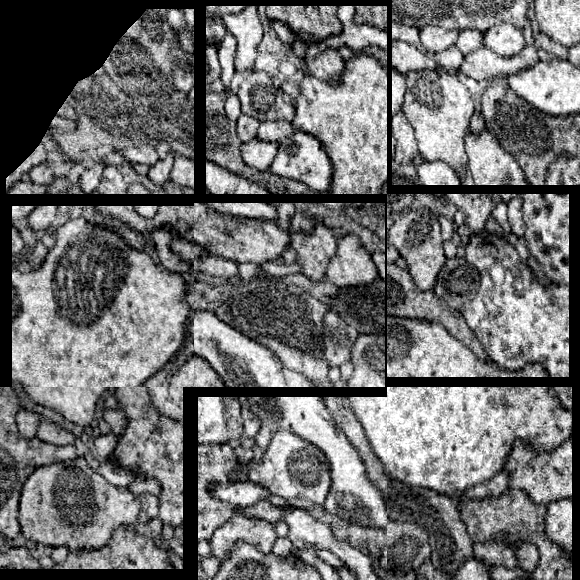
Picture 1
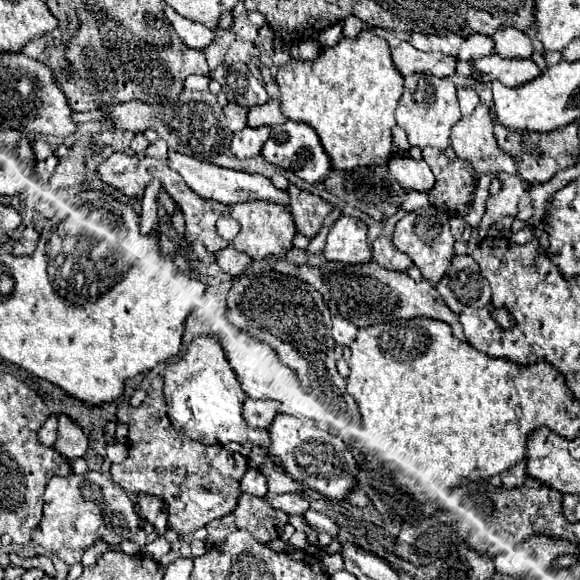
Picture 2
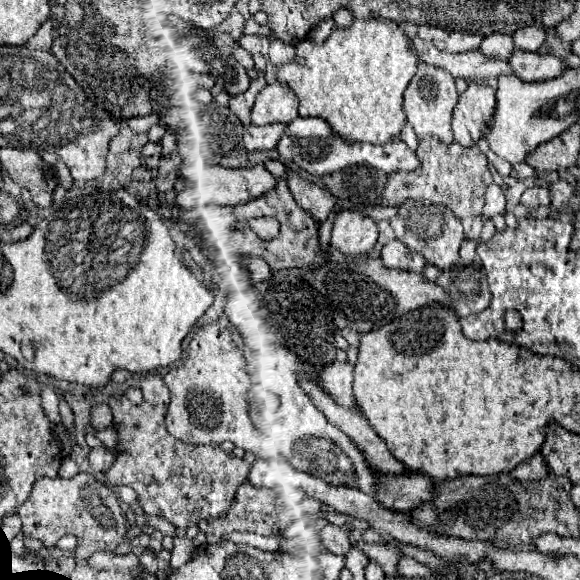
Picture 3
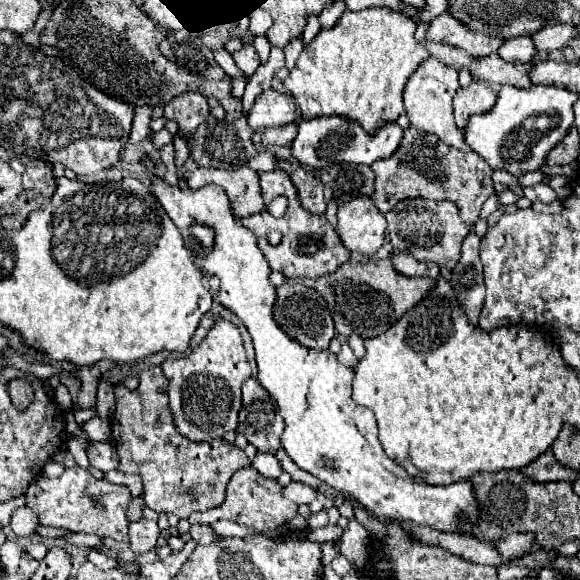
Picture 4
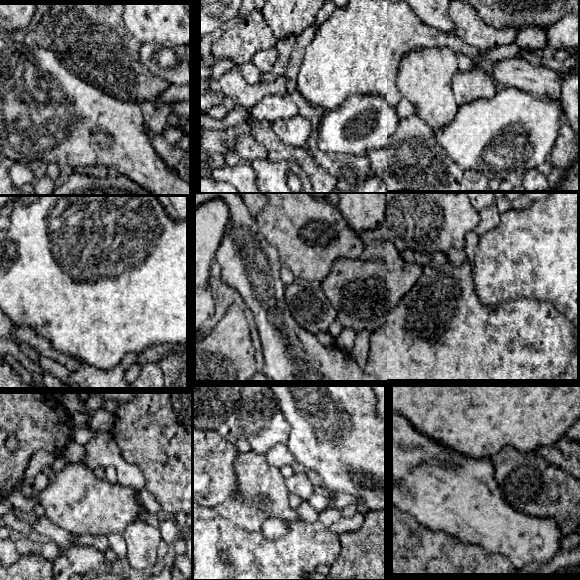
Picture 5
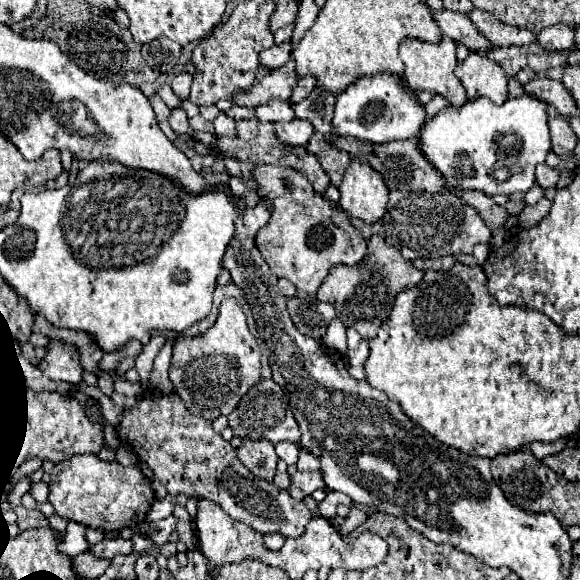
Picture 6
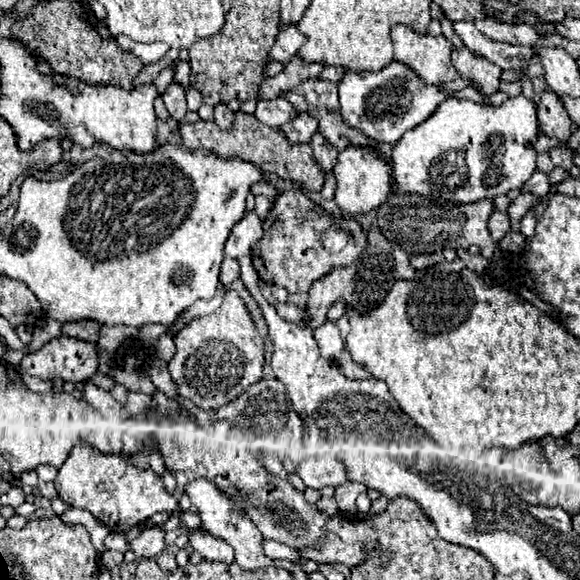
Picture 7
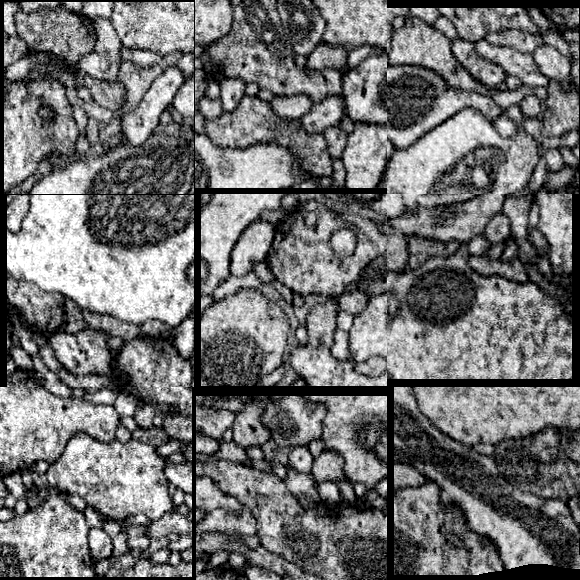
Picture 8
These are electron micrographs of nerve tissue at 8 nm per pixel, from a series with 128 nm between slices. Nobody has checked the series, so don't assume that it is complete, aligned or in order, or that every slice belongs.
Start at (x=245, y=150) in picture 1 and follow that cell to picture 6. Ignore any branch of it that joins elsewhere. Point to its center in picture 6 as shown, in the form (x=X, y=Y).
(x=297, y=133)

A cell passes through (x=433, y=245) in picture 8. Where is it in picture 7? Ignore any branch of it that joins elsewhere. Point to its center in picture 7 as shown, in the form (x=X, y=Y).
(x=419, y=262)

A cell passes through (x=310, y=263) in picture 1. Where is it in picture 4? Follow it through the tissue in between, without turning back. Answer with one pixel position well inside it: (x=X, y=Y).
(x=315, y=196)

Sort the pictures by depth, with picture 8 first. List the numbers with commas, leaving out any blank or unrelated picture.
8, 7, 6, 5, 4, 3, 2, 1

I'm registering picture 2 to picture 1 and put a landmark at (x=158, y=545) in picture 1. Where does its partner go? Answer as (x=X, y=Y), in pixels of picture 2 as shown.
(x=173, y=559)

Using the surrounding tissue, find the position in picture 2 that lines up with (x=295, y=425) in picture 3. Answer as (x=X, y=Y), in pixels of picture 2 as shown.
(x=301, y=432)

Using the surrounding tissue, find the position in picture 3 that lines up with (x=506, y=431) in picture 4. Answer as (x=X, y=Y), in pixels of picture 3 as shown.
(x=505, y=427)

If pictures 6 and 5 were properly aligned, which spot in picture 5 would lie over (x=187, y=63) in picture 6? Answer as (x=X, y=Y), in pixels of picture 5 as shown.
(x=182, y=67)

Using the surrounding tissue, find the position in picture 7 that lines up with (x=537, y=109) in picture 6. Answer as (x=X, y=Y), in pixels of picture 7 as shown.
(x=532, y=108)

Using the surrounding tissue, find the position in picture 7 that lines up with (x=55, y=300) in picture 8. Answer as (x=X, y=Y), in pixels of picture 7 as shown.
(x=43, y=297)

